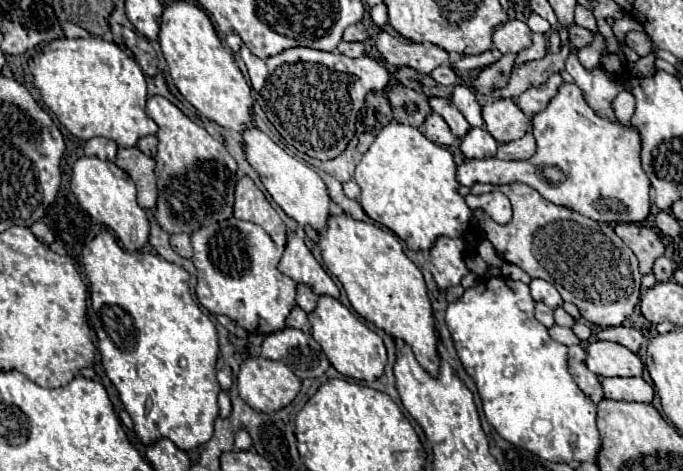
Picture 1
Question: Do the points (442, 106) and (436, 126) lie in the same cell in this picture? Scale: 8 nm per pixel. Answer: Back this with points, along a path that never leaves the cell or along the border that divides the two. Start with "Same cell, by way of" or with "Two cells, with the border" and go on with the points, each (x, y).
Two cells, with the border (432, 112), (436, 112), (447, 122), (447, 126), (449, 126), (451, 132), (459, 140)

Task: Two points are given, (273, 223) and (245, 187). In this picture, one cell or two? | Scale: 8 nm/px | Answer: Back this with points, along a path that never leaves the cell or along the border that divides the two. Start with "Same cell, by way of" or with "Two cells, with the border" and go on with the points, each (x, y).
Same cell, by way of (259, 203)

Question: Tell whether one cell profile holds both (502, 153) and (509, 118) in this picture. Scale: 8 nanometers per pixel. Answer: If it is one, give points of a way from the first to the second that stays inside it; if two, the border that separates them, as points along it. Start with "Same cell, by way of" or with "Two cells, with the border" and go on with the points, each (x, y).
Two cells, with the border (498, 144), (504, 144), (512, 142), (513, 140), (518, 140), (519, 138), (522, 138), (529, 130), (531, 130)

